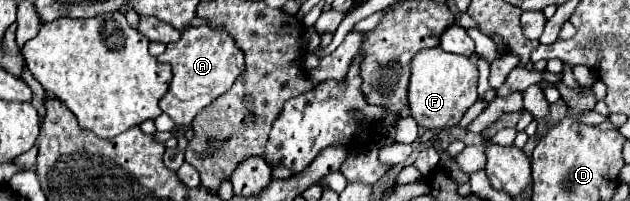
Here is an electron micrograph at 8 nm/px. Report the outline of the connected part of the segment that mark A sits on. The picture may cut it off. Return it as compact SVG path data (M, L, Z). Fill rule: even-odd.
M201 26L185 30L181 40L167 44L167 50L157 60L167 62L173 68L173 80L159 106L173 118L175 124L189 124L205 106L225 94L225 90L231 90L239 74L245 72L245 54L223 26Z

